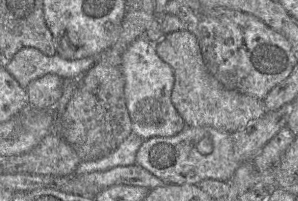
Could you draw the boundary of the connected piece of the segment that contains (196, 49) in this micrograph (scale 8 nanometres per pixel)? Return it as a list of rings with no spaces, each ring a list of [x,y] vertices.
[[[186,30],[167,34],[154,44],[157,55],[171,66],[175,82],[171,100],[188,126],[213,127],[233,133],[267,113],[263,100],[225,88],[207,69],[199,41]]]

